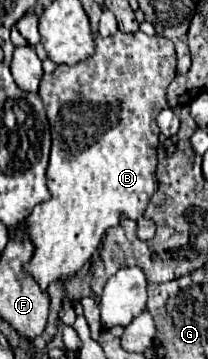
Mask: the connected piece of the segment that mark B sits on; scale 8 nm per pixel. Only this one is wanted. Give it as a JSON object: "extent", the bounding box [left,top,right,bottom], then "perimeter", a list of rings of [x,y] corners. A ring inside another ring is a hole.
{"extent":[26,30,176,290],"perimeter":[[[140,30],[134,34],[116,32],[108,38],[96,36],[94,42],[96,50],[90,58],[74,66],[60,64],[56,72],[42,76],[38,90],[44,100],[52,132],[52,154],[46,172],[46,186],[52,198],[34,206],[28,216],[28,234],[36,244],[36,250],[32,260],[26,264],[26,270],[34,276],[42,290],[46,290],[54,280],[76,274],[100,246],[104,232],[110,226],[116,226],[122,218],[137,222],[137,234],[141,240],[152,239],[156,232],[154,222],[146,220],[143,214],[150,196],[158,188],[156,164],[160,130],[156,116],[168,106],[166,88],[176,76],[176,50],[168,38],[162,38],[160,34],[148,36]]]}

